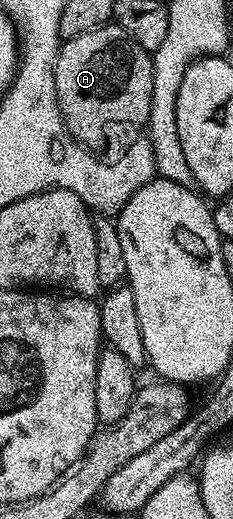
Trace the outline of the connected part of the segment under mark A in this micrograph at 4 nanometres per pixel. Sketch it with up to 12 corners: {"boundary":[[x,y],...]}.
{"boundary":[[113,21],[59,46],[70,136],[145,128],[154,60]]}

